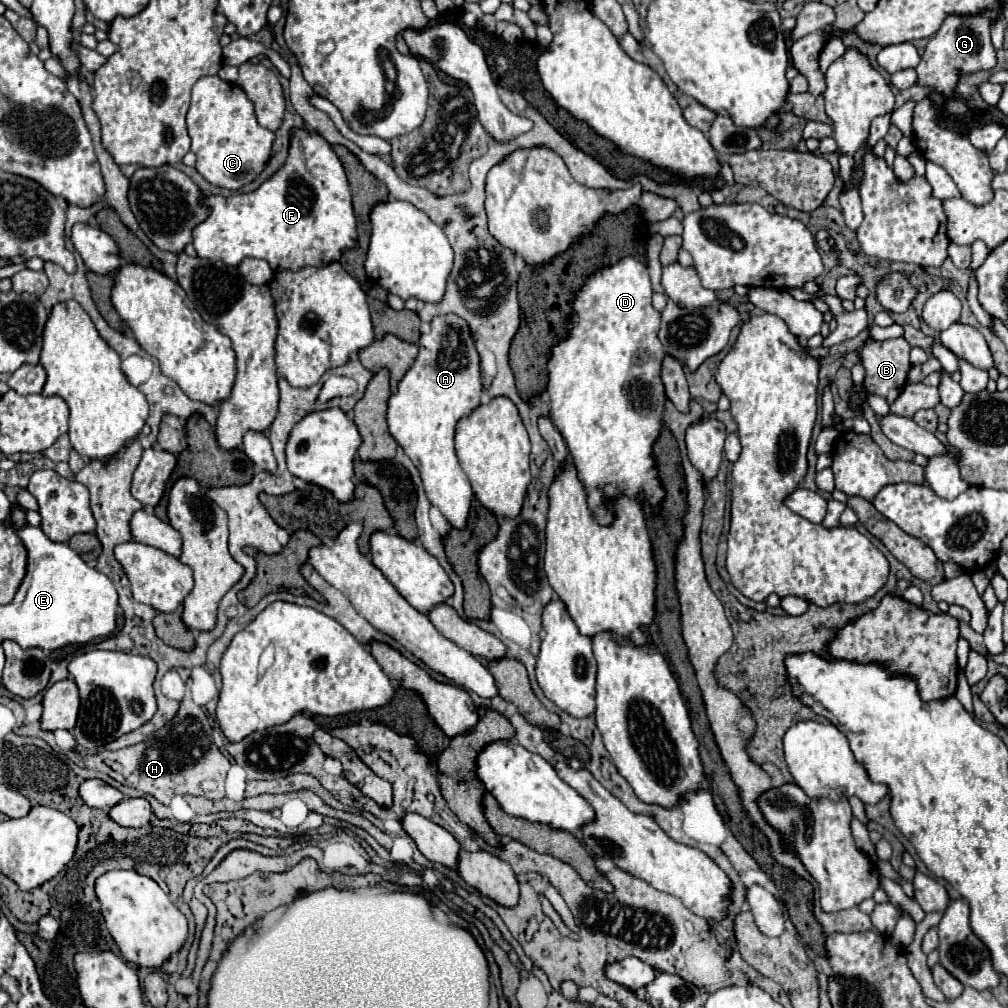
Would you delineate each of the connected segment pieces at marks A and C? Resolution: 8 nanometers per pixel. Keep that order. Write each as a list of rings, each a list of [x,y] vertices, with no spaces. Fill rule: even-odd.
[[[454,313],[434,317],[430,323],[430,333],[420,335],[418,347],[420,347],[418,357],[400,379],[396,393],[392,393],[388,399],[388,429],[390,429],[390,435],[398,441],[398,445],[404,449],[404,453],[418,467],[430,503],[442,511],[442,515],[448,519],[452,527],[462,529],[470,511],[472,487],[454,451],[454,425],[462,415],[470,413],[480,403],[480,389],[482,389],[480,369],[478,369],[480,359],[478,359],[478,351],[476,351],[468,321]]]
[[[202,77],[194,89],[192,89],[192,103],[190,111],[186,117],[188,123],[188,133],[192,139],[192,151],[196,153],[196,169],[212,183],[218,187],[226,189],[240,189],[242,185],[254,181],[258,173],[262,171],[264,163],[270,157],[270,147],[274,141],[274,133],[270,129],[264,129],[258,125],[254,117],[254,107],[248,101],[246,93],[236,85],[236,83],[226,83],[220,77]]]

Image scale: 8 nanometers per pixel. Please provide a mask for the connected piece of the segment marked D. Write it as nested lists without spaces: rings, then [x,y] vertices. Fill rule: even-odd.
[[[624,257],[614,265],[600,267],[576,293],[572,315],[566,321],[566,337],[552,347],[548,361],[546,389],[550,395],[552,419],[568,443],[568,453],[578,469],[578,477],[588,491],[588,505],[602,525],[612,521],[612,515],[604,507],[604,497],[614,497],[616,493],[636,497],[644,491],[650,505],[660,505],[664,499],[664,489],[660,487],[652,459],[652,443],[658,439],[664,409],[664,385],[660,381],[664,349],[658,339],[660,311],[664,305],[666,297],[662,293],[654,293],[652,299],[646,265],[634,257]]]

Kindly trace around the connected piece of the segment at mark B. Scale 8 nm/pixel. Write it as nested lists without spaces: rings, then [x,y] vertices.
[[[868,337],[864,347],[860,349],[860,357],[862,357],[862,363],[866,367],[866,377],[864,377],[862,385],[854,385],[850,389],[850,407],[858,415],[862,413],[862,405],[868,401],[868,395],[880,395],[888,401],[888,405],[892,405],[898,399],[898,395],[902,393],[902,389],[908,381],[908,373],[912,369],[910,343],[904,337],[888,339],[888,341],[876,341],[876,339]]]

